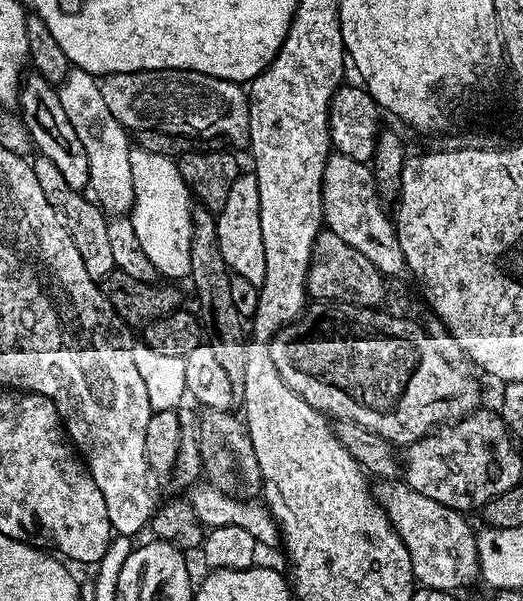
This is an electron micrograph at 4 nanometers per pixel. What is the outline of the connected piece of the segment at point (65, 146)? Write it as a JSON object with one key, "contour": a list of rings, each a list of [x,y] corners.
{"contour":[[[25,74],[20,88],[18,111],[32,138],[33,148],[54,161],[54,166],[61,171],[70,189],[83,192],[90,181],[90,161],[86,157],[86,149],[82,149],[82,141],[78,141],[78,133],[74,133],[74,125],[70,125],[70,117],[66,117],[66,109],[62,109],[59,90],[38,74]]]}

